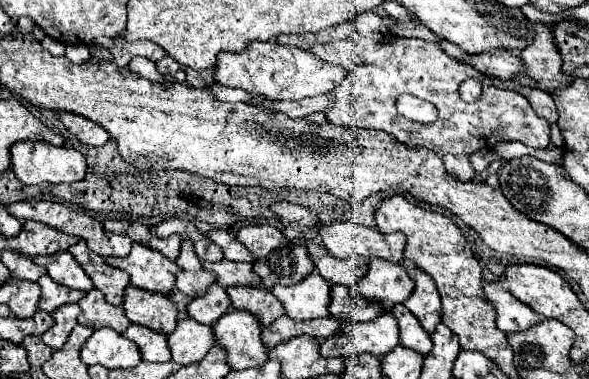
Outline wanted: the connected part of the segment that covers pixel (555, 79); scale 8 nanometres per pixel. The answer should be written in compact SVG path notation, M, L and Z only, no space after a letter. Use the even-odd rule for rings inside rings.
M535 25L535 41L529 45L529 55L533 53L535 61L523 61L525 75L535 79L535 87L553 95L555 91L567 87L573 77L561 71L561 57L553 43L553 35L549 35L549 25Z

